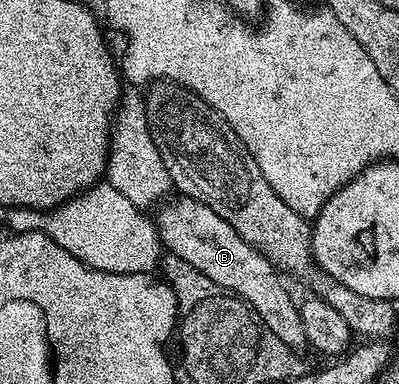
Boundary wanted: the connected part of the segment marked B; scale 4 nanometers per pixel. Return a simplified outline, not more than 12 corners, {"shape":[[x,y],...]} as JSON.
{"shape":[[209,205],[155,220],[164,249],[231,290],[296,350],[300,307],[274,263]]}

